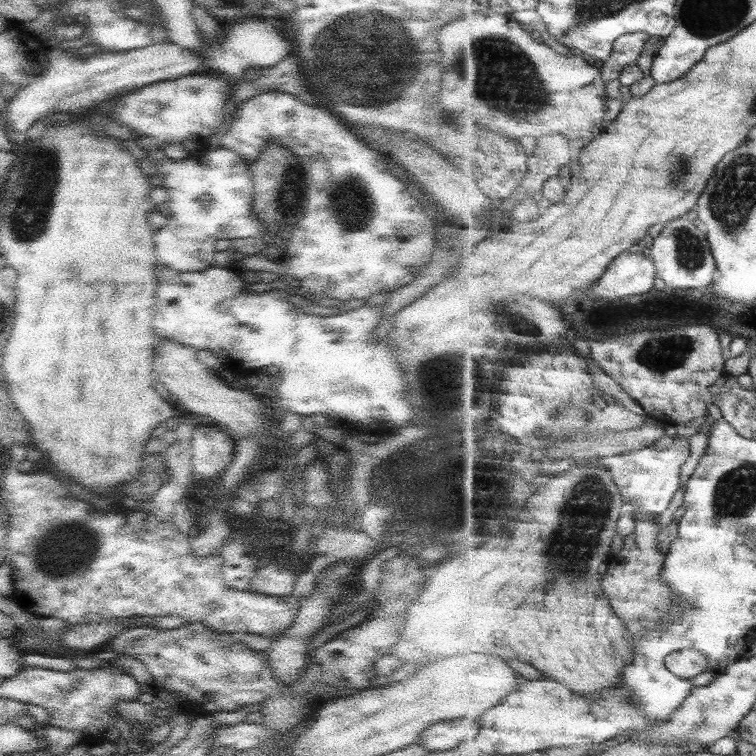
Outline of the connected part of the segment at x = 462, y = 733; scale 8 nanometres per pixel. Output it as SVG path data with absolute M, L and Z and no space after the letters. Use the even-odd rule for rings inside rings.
M477 719L449 720L427 726L416 742L421 743L427 753L443 752L456 748L464 741L473 743L481 732Z

